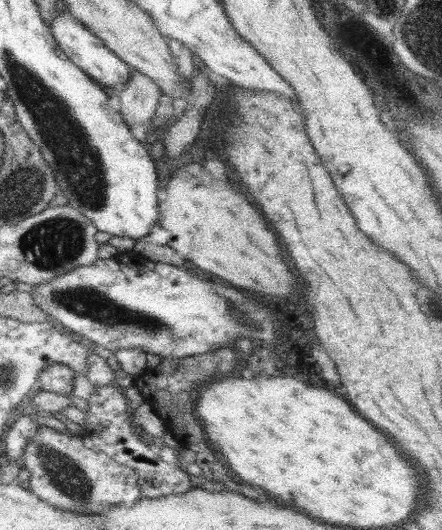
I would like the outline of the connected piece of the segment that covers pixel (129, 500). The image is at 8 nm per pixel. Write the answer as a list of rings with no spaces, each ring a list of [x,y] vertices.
[[[41,426],[39,434],[23,446],[21,462],[29,473],[31,493],[41,500],[73,514],[105,514],[117,504],[133,506],[144,498],[138,484],[138,473],[129,466],[118,464],[103,452],[95,452],[83,445],[78,435],[62,433],[48,426]]]

